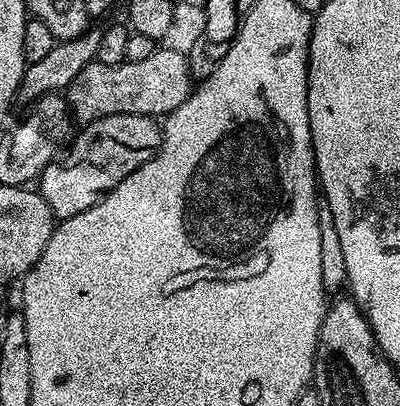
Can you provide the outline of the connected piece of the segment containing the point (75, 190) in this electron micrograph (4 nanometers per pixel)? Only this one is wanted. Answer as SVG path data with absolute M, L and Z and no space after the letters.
M113 114L104 116L95 122L87 122L81 127L78 135L73 135L69 143L70 151L66 155L55 157L52 162L43 168L40 177L40 193L48 208L54 213L55 219L71 218L88 208L92 208L110 190L120 184L136 168L140 168L152 156L162 149L161 125L149 114Z

